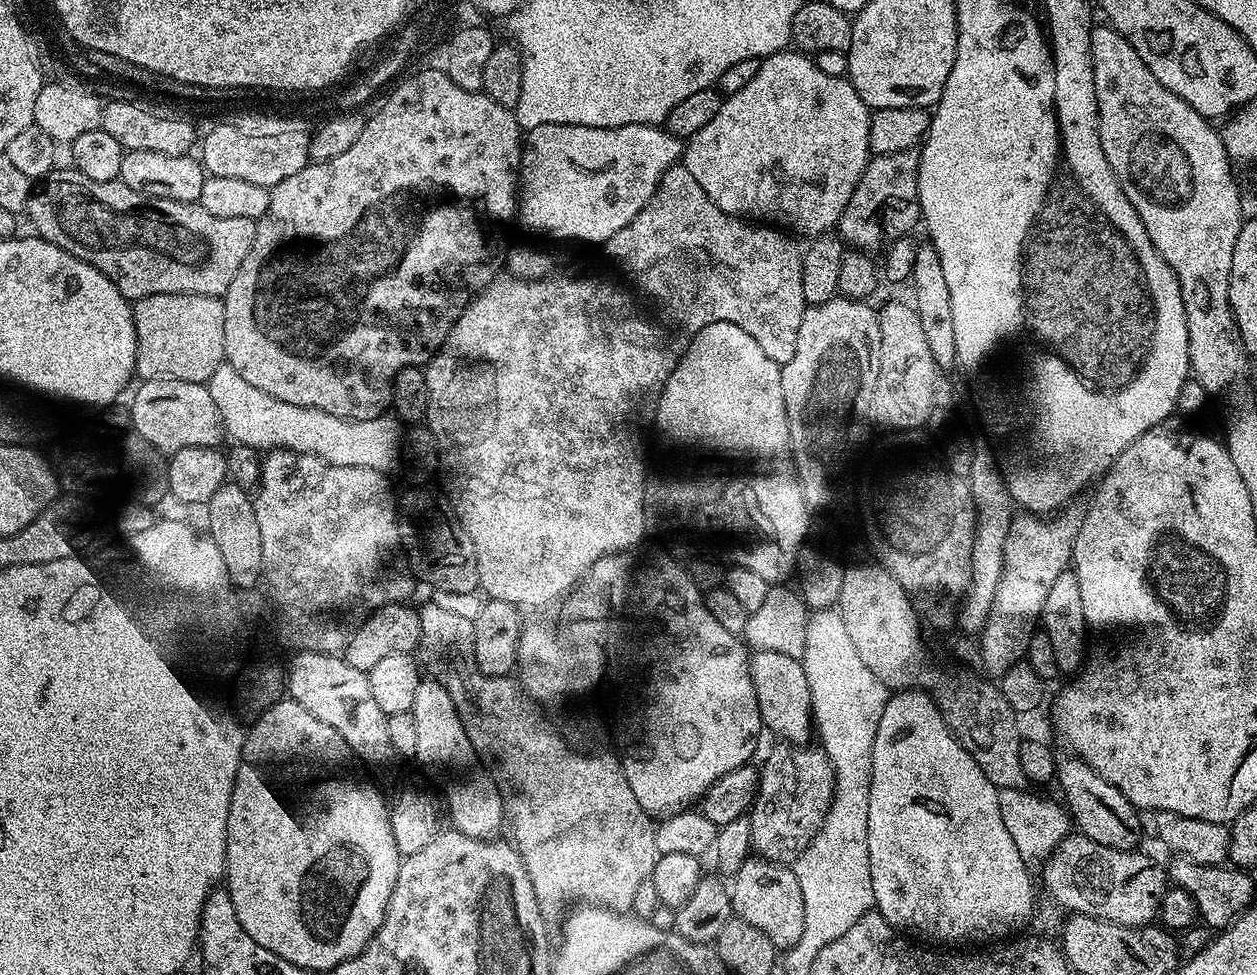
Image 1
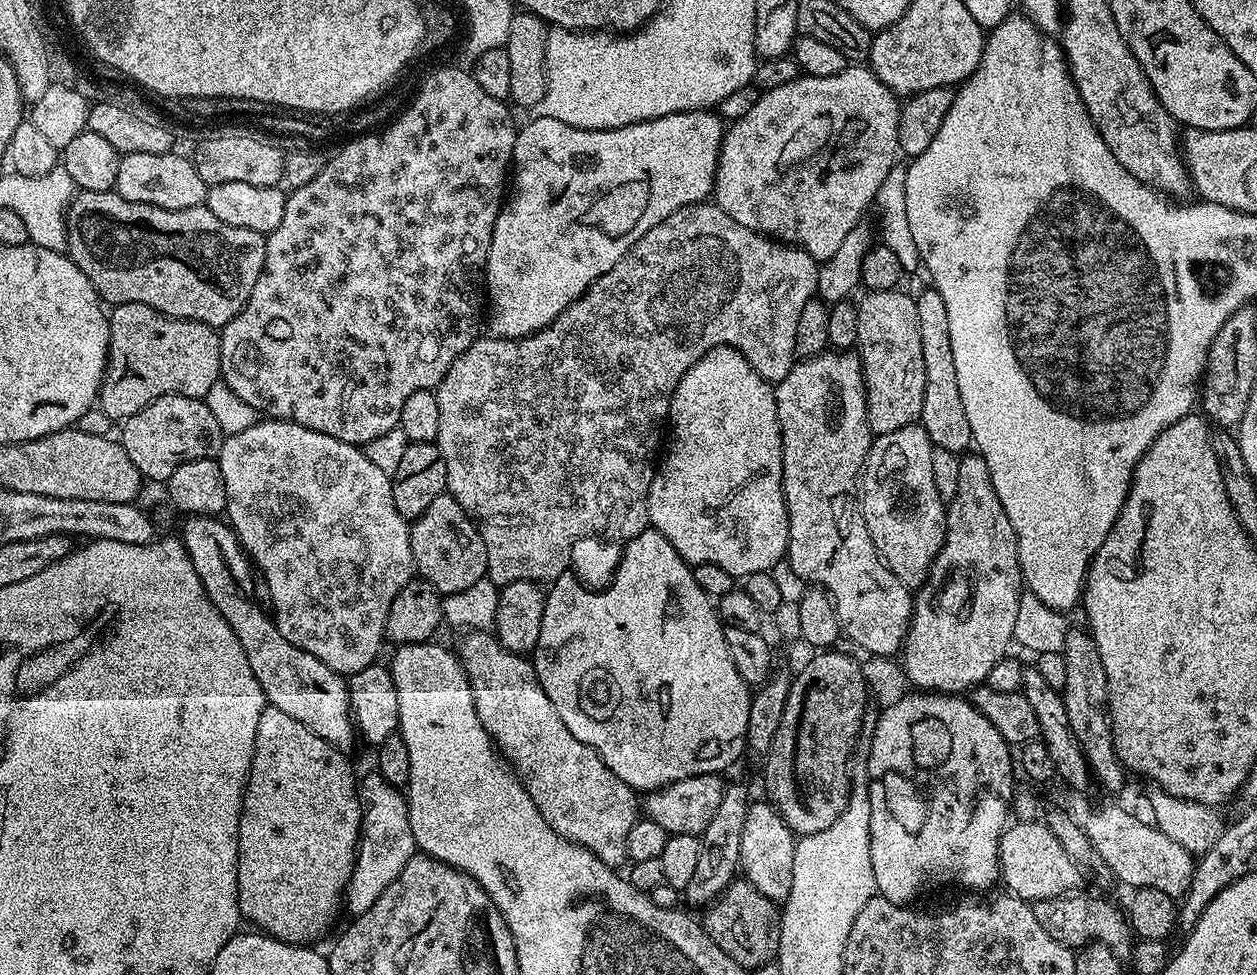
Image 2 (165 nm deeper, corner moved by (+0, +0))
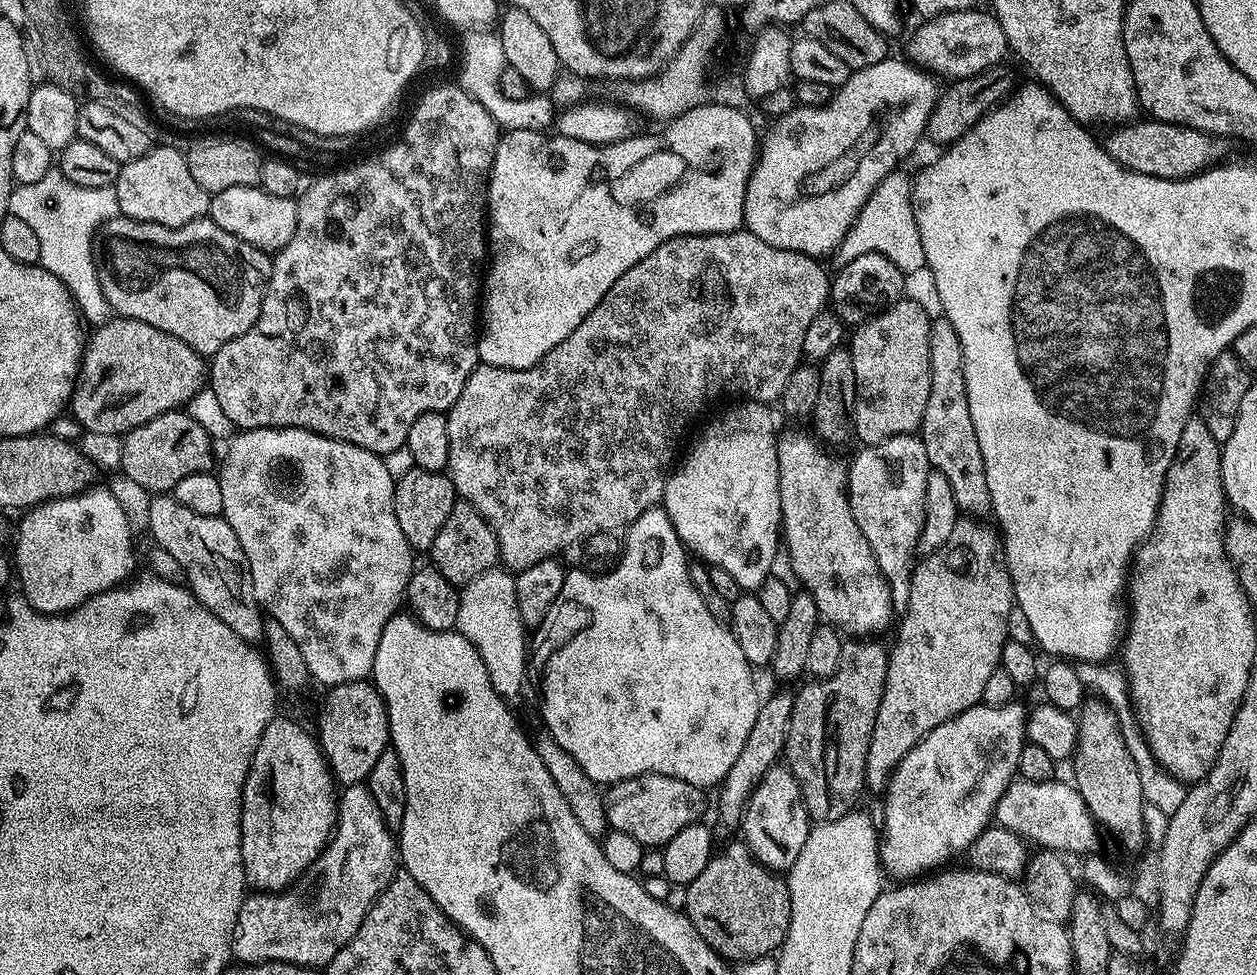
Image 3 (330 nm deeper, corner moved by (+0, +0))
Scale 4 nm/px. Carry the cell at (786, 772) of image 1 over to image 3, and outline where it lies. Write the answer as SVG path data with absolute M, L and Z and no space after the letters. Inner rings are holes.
M852 638L845 643L836 673L829 680L808 682L801 692L795 693L794 714L790 718L790 734L786 738L784 756L786 767L800 783L804 805L813 821L823 822L842 818L857 807L860 791L865 791L864 771L866 754L870 750L870 738L874 734L874 718L882 702L882 690L886 686L889 649L876 638Z

